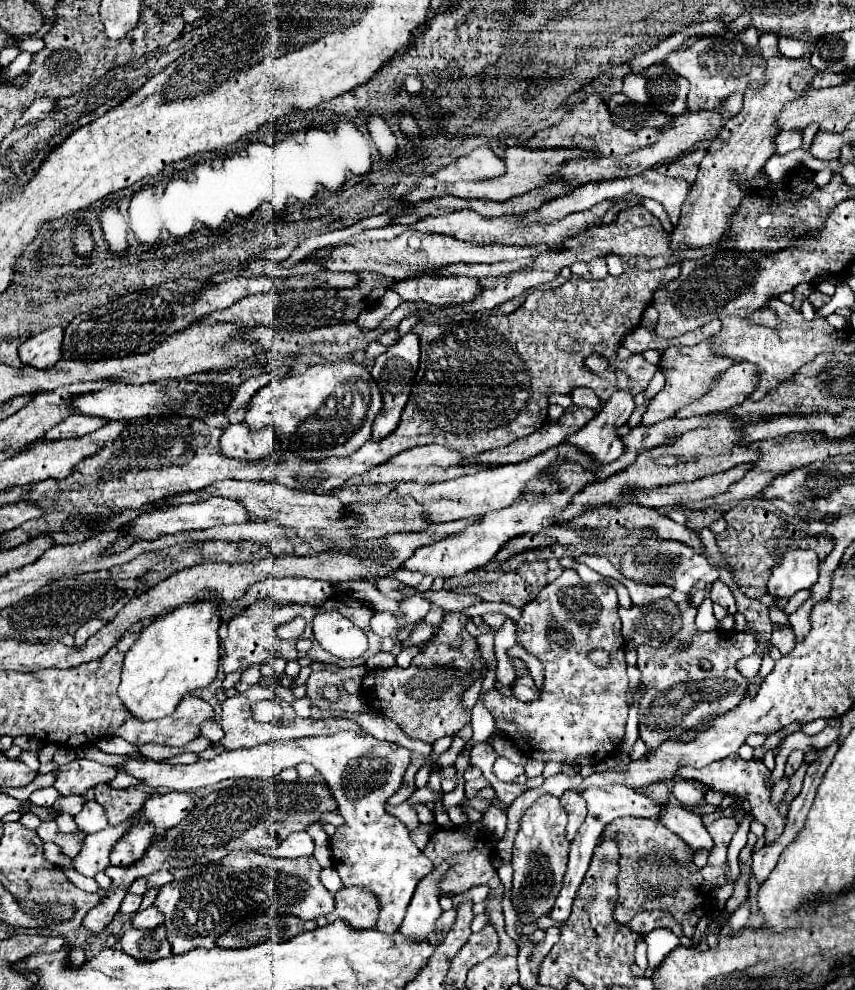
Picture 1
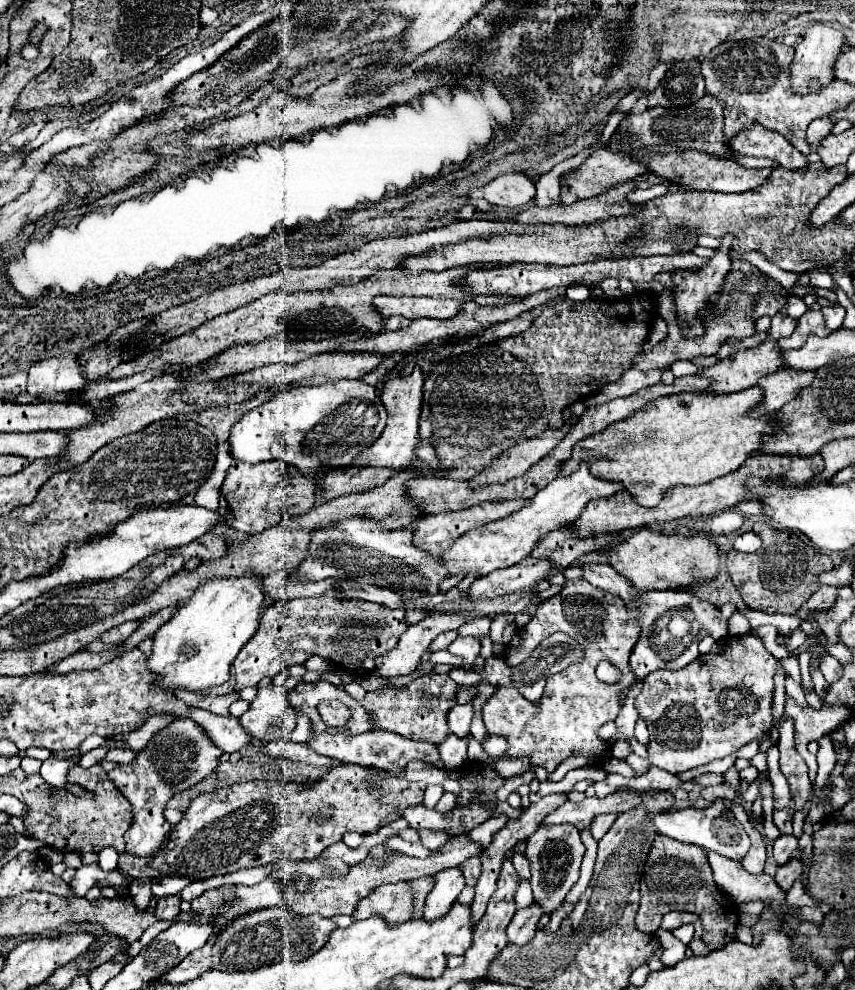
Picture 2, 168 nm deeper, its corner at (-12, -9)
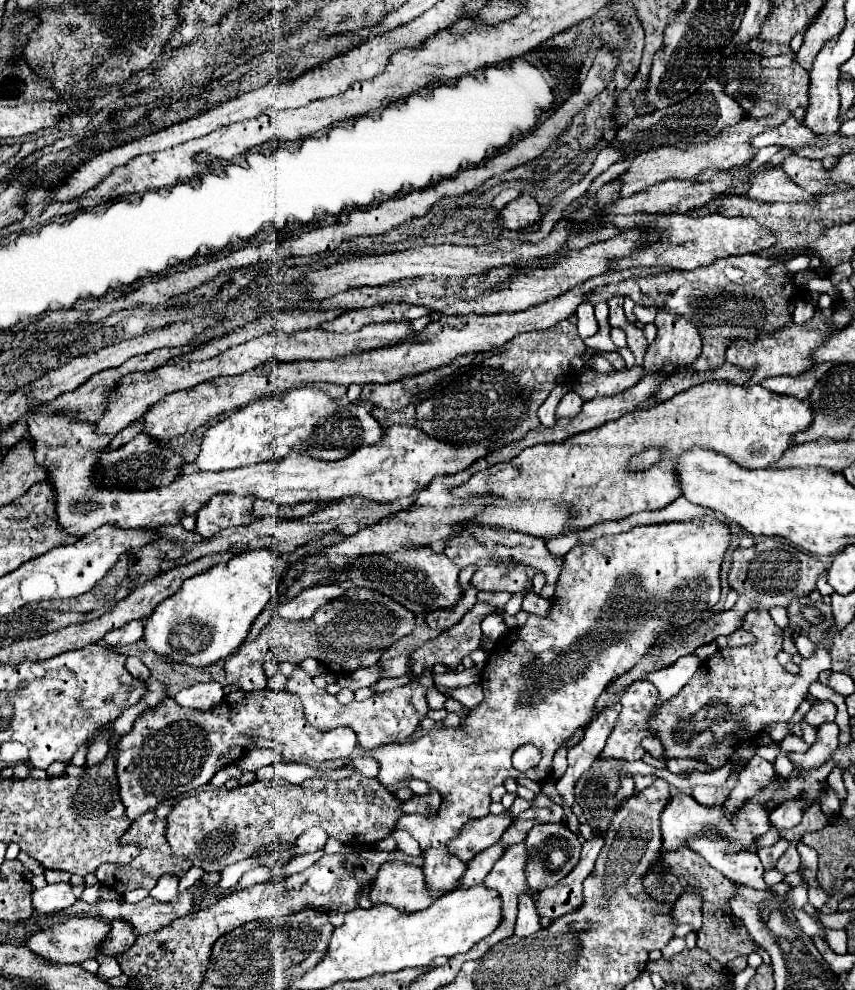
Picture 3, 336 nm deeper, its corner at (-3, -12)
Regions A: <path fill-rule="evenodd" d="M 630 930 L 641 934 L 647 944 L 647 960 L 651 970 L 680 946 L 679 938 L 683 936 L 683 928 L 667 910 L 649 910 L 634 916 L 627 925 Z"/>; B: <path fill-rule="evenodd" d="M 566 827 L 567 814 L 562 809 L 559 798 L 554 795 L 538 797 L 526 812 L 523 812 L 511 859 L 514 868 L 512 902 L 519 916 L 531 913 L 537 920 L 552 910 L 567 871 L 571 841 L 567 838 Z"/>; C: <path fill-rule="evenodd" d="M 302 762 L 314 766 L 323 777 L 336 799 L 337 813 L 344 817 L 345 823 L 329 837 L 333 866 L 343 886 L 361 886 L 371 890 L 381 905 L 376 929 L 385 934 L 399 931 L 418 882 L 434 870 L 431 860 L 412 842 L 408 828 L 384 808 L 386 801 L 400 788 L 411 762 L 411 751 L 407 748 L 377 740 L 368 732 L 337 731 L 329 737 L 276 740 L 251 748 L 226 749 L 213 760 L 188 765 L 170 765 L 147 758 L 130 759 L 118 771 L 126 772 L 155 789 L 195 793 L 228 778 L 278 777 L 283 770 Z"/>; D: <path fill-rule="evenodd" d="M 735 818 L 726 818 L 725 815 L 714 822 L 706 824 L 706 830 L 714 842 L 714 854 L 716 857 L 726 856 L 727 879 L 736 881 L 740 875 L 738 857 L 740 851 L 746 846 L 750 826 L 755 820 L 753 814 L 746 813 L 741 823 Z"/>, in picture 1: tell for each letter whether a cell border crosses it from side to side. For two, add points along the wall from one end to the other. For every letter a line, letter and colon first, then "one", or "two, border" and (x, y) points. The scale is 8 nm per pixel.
A: two, border (642, 936), (658, 926), (665, 926), (678, 938)
B: one
C: one
D: two, border (739, 823), (729, 840), (725, 851), (726, 856)

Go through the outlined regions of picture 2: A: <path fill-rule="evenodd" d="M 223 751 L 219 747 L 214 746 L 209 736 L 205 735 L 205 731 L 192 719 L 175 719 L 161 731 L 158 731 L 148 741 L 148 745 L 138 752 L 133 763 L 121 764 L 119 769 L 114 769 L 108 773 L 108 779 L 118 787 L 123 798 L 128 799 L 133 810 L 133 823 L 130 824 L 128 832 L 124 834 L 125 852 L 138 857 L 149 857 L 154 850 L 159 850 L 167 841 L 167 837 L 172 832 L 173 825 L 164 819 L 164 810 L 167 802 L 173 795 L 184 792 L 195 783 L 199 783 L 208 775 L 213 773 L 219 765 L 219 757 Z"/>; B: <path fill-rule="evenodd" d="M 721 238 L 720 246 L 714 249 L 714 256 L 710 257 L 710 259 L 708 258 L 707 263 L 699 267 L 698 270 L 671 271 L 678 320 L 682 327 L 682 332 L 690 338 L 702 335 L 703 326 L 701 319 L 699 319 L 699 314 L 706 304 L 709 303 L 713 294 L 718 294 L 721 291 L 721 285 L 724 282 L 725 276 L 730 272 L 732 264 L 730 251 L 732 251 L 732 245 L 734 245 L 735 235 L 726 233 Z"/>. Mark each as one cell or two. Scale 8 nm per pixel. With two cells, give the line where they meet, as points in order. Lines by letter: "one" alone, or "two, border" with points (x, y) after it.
A: one
B: one

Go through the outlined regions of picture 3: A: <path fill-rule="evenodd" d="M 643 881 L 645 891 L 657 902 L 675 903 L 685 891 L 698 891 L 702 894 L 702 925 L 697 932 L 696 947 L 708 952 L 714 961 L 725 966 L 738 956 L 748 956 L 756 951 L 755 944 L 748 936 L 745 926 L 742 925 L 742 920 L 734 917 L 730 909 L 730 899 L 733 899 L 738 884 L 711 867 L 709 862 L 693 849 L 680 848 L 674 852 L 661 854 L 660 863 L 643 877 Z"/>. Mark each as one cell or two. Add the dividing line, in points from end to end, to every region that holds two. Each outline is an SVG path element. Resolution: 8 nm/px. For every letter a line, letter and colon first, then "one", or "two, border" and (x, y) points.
A: one

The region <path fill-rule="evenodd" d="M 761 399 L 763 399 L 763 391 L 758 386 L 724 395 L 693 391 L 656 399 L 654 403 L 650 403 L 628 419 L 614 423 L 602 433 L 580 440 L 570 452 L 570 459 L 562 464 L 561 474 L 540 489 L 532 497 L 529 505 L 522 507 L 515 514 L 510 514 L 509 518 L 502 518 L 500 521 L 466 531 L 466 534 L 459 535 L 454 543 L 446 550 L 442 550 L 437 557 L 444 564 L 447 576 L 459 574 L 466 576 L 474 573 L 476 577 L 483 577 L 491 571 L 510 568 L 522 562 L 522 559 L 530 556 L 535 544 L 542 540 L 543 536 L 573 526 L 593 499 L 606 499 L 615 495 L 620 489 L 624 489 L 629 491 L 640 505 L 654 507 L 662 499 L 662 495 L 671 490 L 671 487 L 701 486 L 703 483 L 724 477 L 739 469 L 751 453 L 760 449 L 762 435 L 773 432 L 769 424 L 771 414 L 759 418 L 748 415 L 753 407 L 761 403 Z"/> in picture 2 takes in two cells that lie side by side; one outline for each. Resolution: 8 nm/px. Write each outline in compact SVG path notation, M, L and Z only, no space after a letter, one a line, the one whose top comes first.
M758 386L724 395L693 391L663 396L628 419L607 427L602 433L580 440L570 452L570 459L562 464L561 474L570 475L578 469L580 462L586 461L592 475L623 483L623 489L629 491L640 505L654 507L671 487L710 483L739 469L751 453L760 449L762 435L773 432L769 424L772 415L757 418L748 414L761 403L761 399L763 391Z
M582 461L578 469L570 472L570 475L555 476L553 481L532 497L529 505L522 507L517 513L510 514L509 518L502 518L500 521L466 531L466 534L459 535L454 543L446 550L442 550L437 557L444 564L447 576L459 574L466 576L474 573L476 577L483 577L491 571L510 568L530 556L535 544L542 540L543 536L573 526L590 501L606 499L620 489L623 489L623 483L592 475L588 463Z

